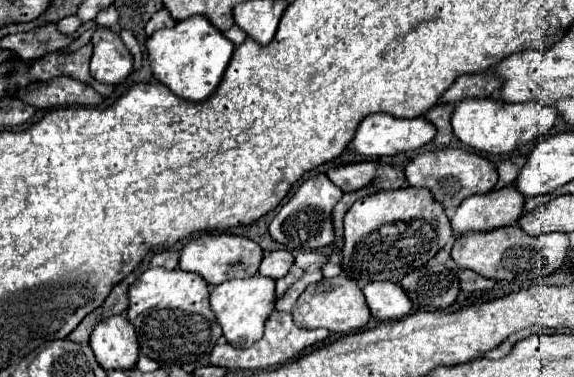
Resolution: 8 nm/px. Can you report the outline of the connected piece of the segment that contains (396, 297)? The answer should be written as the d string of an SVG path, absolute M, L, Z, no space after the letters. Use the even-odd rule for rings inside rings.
M373 281L363 289L371 315L379 321L395 321L411 311L411 301L399 283Z

